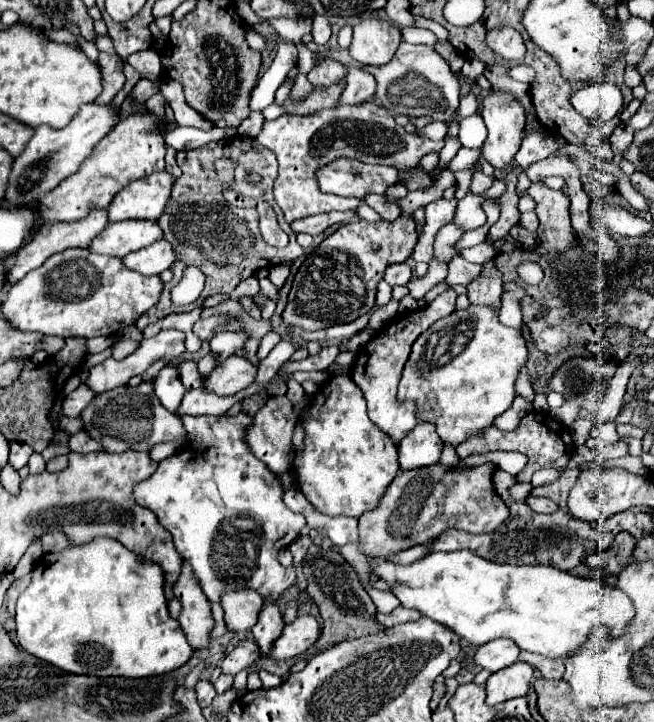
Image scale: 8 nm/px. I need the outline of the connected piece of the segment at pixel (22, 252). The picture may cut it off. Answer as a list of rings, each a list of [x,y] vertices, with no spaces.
[[[93,210],[85,220],[79,222],[57,222],[57,224],[41,224],[39,230],[33,234],[33,238],[17,250],[17,254],[13,256],[13,264],[7,268],[7,286],[11,286],[13,282],[21,280],[27,272],[39,268],[49,256],[63,252],[65,248],[87,248],[89,242],[97,236],[97,232],[101,232],[107,226],[107,210]]]

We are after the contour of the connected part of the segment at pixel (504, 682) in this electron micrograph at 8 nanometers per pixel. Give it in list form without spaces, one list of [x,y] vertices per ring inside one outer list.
[[[515,662],[511,668],[495,672],[485,682],[487,704],[499,704],[515,696],[525,696],[533,678],[533,668],[525,662]]]

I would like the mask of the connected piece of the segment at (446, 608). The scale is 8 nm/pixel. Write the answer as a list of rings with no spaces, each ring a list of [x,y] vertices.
[[[459,550],[459,552],[431,552],[427,554],[425,558],[409,564],[409,566],[399,566],[399,564],[391,564],[389,560],[375,560],[373,564],[373,574],[387,580],[391,586],[393,586],[393,594],[399,598],[399,602],[405,606],[405,608],[415,608],[419,610],[423,616],[435,620],[435,622],[441,622],[445,624],[447,628],[451,628],[453,632],[457,632],[461,638],[465,638],[467,642],[475,644],[475,646],[481,646],[481,644],[487,644],[495,638],[509,638],[513,640],[521,650],[527,650],[527,652],[535,652],[535,654],[541,654],[541,656],[547,656],[547,658],[561,658],[561,656],[571,656],[575,654],[587,640],[587,636],[593,632],[593,628],[599,628],[599,626],[605,626],[609,630],[609,636],[623,636],[635,616],[635,608],[633,608],[633,602],[627,598],[627,594],[623,590],[619,590],[617,586],[611,586],[603,580],[591,580],[591,578],[579,578],[579,576],[573,576],[569,572],[561,572],[553,566],[511,566],[511,564],[495,564],[495,562],[489,562],[489,560],[481,560],[479,556],[475,556],[471,550]]]

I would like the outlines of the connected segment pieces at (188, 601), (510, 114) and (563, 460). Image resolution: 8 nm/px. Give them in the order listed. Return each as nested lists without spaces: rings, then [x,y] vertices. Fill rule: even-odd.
[[[185,560],[181,566],[181,574],[173,586],[173,594],[181,602],[179,624],[183,626],[189,644],[193,646],[193,650],[207,648],[209,632],[213,628],[211,606],[209,600],[205,600],[205,594],[201,592],[197,576],[193,576],[191,564]]]
[[[491,88],[487,96],[481,100],[481,116],[487,124],[489,136],[483,146],[483,156],[495,170],[509,170],[513,166],[513,158],[521,146],[523,140],[523,128],[525,128],[525,108],[521,102],[511,94],[501,94]]]
[[[527,412],[519,426],[515,430],[505,431],[499,430],[499,428],[489,428],[485,432],[485,436],[473,436],[469,438],[467,442],[459,444],[457,446],[457,456],[459,458],[466,458],[472,454],[483,454],[487,450],[505,450],[505,452],[521,452],[529,458],[527,466],[523,468],[523,472],[519,472],[515,476],[517,482],[530,482],[531,476],[535,470],[539,468],[565,468],[569,458],[571,458],[571,452],[573,452],[573,440],[571,440],[571,432],[567,426],[563,426],[561,422],[557,422],[555,418],[551,418],[547,412]]]

